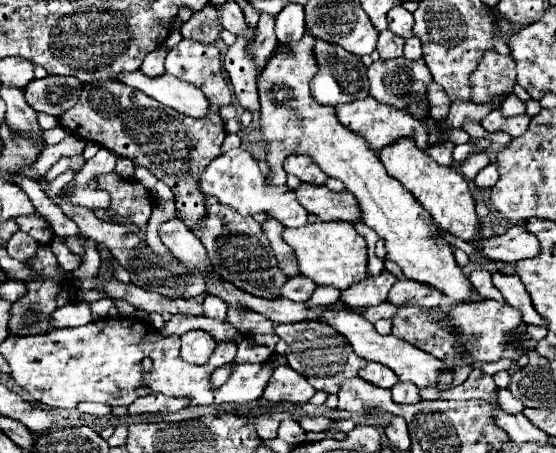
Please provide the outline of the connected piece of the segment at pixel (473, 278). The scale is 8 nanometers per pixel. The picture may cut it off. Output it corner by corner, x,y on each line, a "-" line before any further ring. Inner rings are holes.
478,268
470,274
470,282
474,286
474,290
482,296
482,298
492,298
492,300
498,300
498,302
504,302
502,294
494,288
492,280
490,280
490,272
486,268

